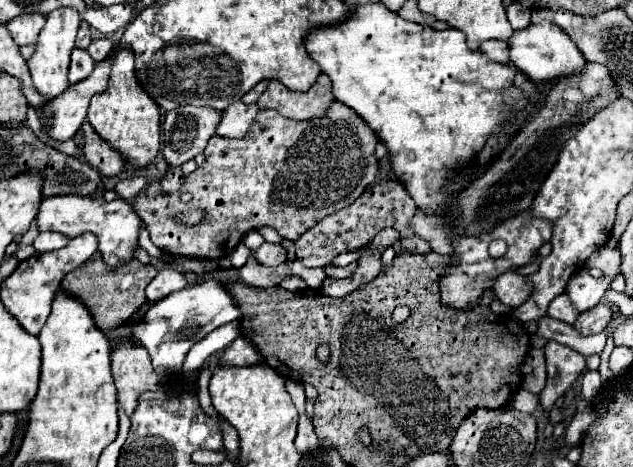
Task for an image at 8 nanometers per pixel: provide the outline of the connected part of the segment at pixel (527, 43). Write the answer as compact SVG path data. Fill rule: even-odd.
M552 22L530 24L522 30L514 30L514 36L508 40L510 44L510 60L516 68L520 68L532 82L550 84L560 82L570 76L578 76L586 68L586 58L572 42L572 38Z

